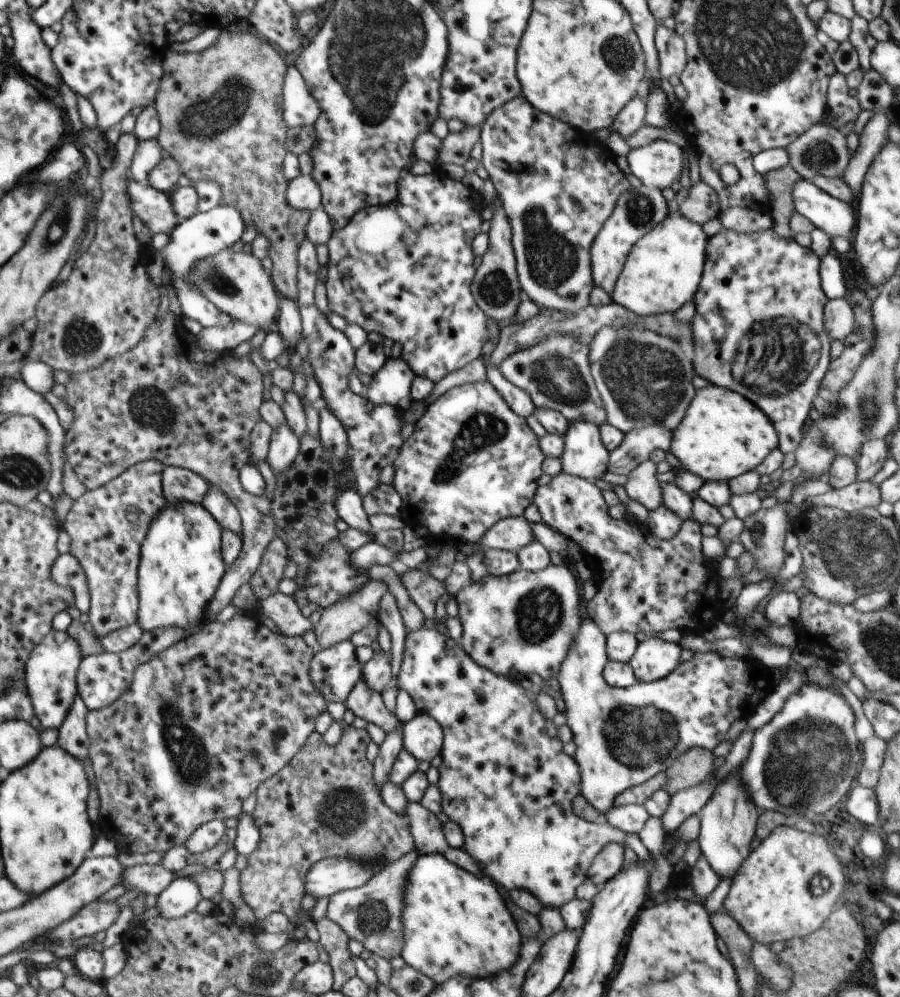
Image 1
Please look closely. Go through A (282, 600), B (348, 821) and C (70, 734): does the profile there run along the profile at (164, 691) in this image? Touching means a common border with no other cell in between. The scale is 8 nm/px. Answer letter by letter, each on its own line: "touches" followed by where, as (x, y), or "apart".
A: touches (289, 636)
B: touches (288, 762)
C: touches (87, 733)

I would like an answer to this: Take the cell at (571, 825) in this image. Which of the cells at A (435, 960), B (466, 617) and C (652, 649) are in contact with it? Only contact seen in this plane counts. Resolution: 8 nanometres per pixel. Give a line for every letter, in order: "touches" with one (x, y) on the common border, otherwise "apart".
A: touches (489, 880)
B: touches (479, 664)
C: apart

